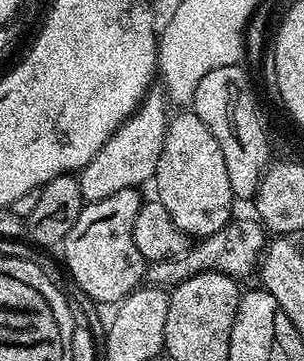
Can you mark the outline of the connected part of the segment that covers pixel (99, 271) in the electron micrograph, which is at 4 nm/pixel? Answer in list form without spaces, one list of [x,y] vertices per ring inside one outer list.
[[[133,187],[120,189],[120,193],[112,193],[112,197],[104,197],[95,203],[86,203],[82,208],[76,223],[72,225],[67,233],[67,237],[60,244],[60,251],[66,258],[64,261],[65,270],[70,270],[70,275],[74,278],[74,283],[90,299],[95,299],[98,303],[111,303],[117,305],[126,296],[131,295],[134,290],[146,279],[146,268],[148,266],[146,258],[136,249],[136,237],[132,237],[132,229],[136,225],[136,213],[140,213],[144,202],[143,196],[138,196],[139,192]]]

